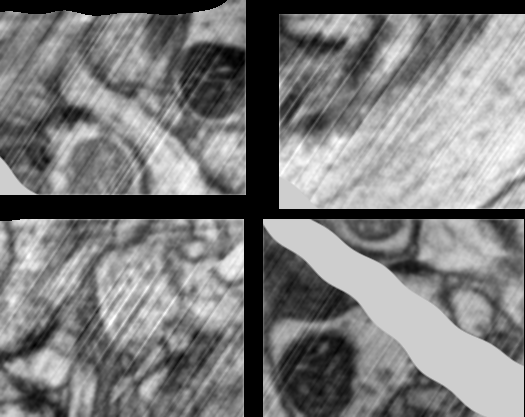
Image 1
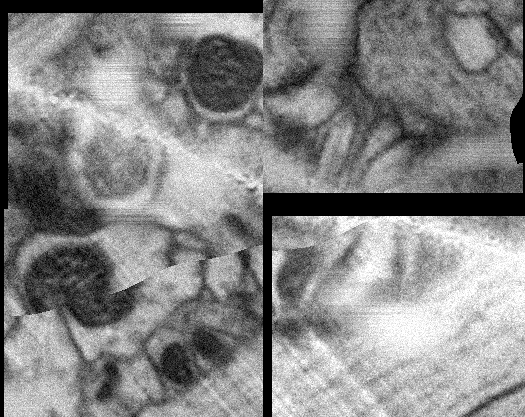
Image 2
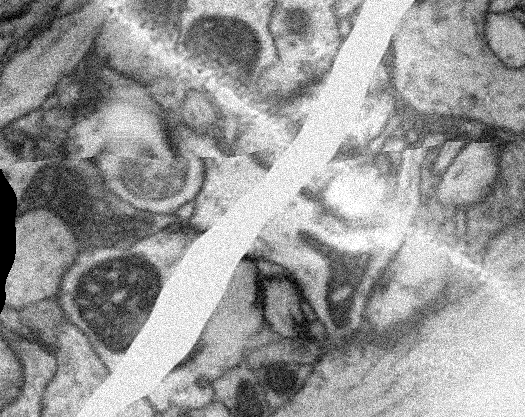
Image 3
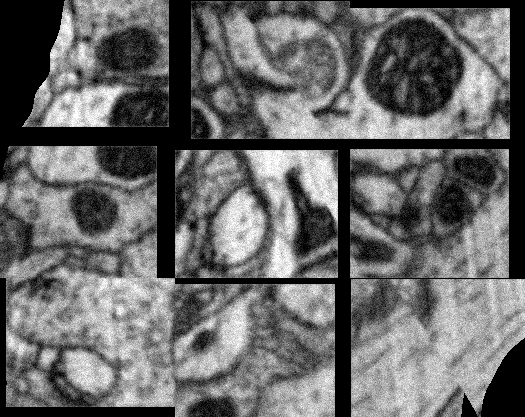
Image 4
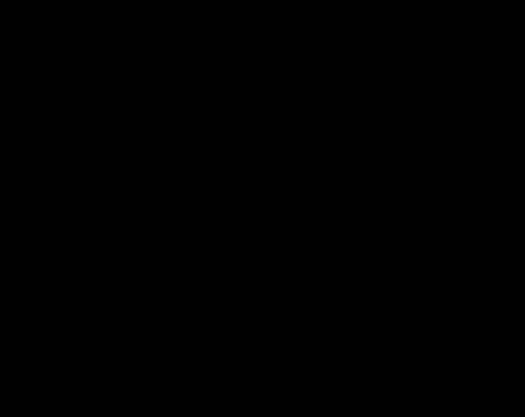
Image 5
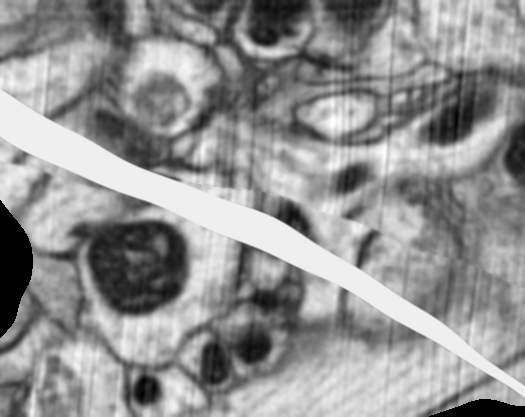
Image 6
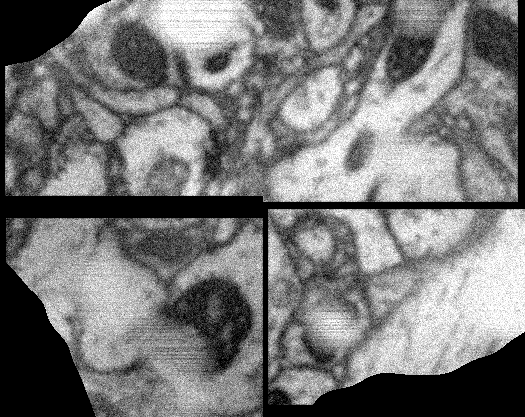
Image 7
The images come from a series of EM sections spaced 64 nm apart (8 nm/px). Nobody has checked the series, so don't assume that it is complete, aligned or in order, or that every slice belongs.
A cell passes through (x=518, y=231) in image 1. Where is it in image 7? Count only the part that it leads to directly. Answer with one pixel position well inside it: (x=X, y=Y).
(x=308, y=109)

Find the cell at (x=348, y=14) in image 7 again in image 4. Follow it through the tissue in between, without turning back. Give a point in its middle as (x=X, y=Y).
(x=143, y=263)

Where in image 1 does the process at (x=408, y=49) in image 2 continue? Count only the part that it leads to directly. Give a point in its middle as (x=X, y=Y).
(x=136, y=298)

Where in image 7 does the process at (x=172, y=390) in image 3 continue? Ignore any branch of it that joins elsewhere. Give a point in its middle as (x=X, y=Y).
(x=218, y=343)

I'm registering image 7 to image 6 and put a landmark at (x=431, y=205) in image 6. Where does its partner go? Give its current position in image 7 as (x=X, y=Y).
(x=436, y=132)

